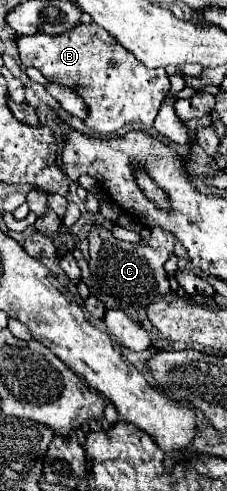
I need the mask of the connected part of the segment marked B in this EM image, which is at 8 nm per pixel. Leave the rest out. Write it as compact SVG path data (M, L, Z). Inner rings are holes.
M78 25L76 29L58 37L38 33L18 39L20 61L26 67L36 67L54 83L74 89L88 107L84 119L86 127L98 133L114 133L128 123L142 123L150 127L158 115L164 95L170 91L170 77L164 69L146 69L124 49L116 45L98 25Z

